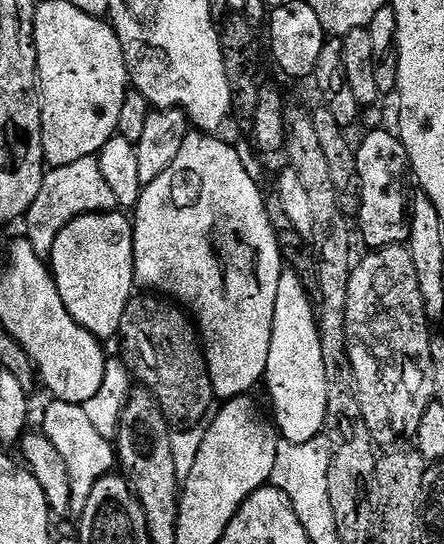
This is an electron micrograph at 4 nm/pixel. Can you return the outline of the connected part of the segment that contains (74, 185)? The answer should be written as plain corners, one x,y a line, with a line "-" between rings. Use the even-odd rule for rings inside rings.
97,157
79,159
75,163
67,163
67,167
55,167
46,172
43,188
23,218
24,236
35,247
37,254
45,259
53,250
59,231
63,231
67,223
87,213
107,213
117,208
115,194
103,177
100,160

